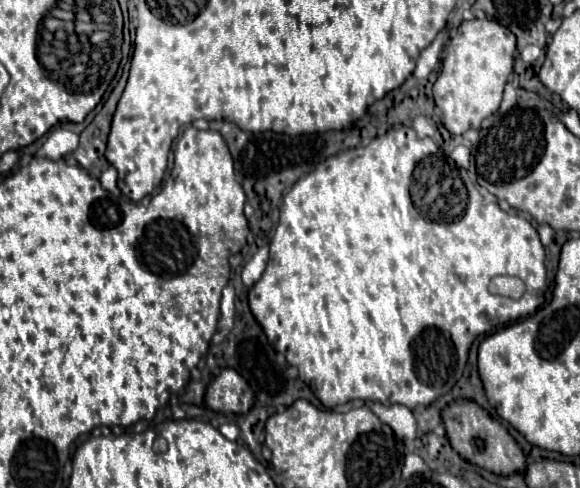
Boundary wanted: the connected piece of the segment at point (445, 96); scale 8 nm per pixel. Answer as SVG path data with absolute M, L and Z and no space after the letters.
M478 17L460 23L456 35L446 45L444 65L434 83L434 99L442 111L442 123L450 133L462 135L470 127L478 129L500 107L504 85L512 73L514 51L516 37L500 23Z

